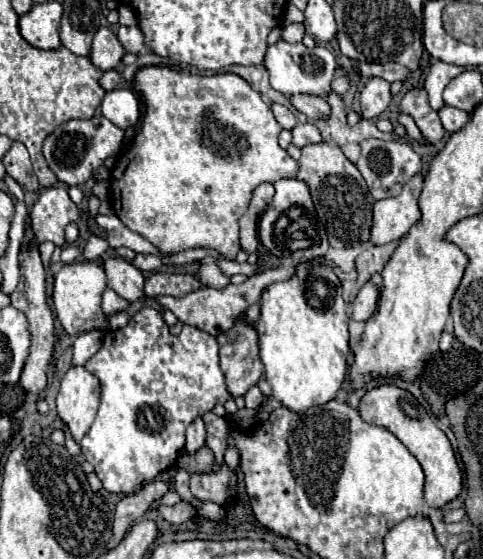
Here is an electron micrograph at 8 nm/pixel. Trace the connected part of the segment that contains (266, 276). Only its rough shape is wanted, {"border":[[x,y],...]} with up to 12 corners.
{"border":[[296,261],[240,285],[158,297],[182,323],[228,331],[264,287],[290,279]]}

